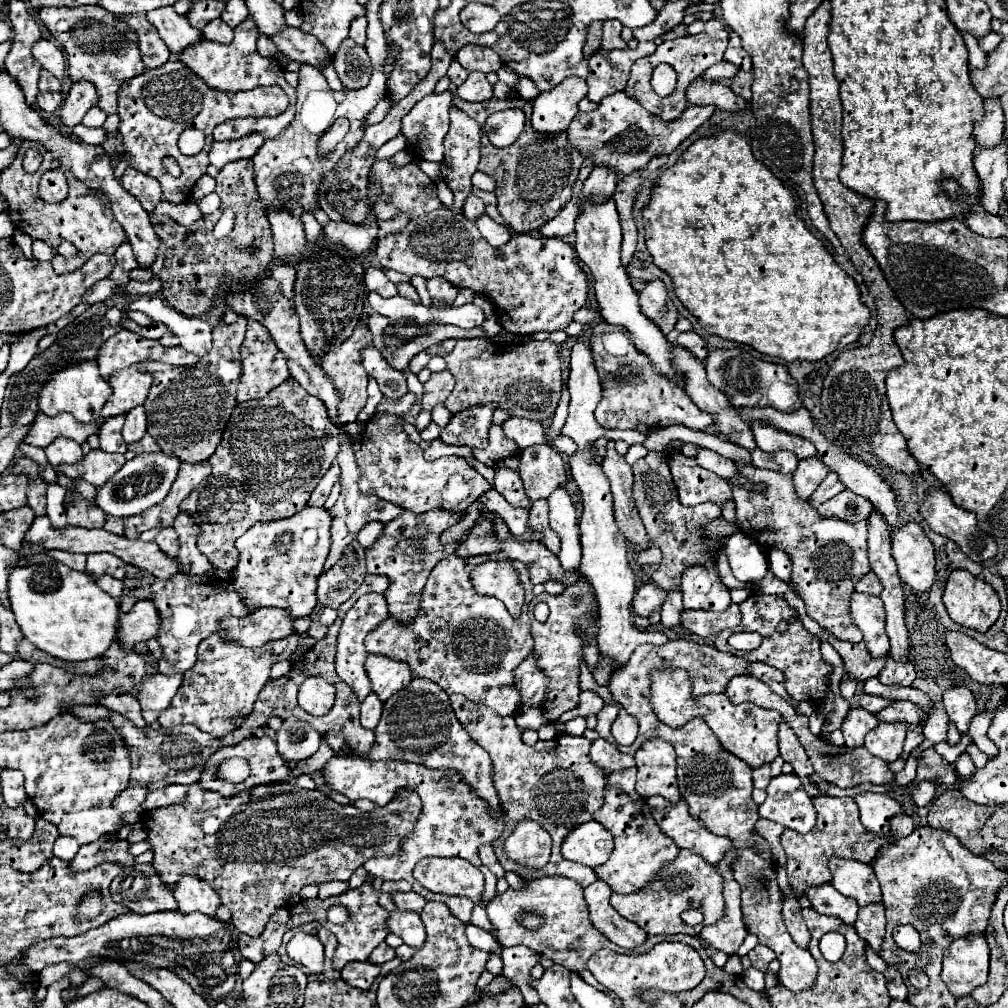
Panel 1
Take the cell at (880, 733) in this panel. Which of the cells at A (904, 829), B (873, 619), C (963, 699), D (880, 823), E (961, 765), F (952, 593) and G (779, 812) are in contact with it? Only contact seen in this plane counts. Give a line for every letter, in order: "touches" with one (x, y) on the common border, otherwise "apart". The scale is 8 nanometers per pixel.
A: apart
B: apart
C: apart
D: apart
E: apart
F: apart
G: apart

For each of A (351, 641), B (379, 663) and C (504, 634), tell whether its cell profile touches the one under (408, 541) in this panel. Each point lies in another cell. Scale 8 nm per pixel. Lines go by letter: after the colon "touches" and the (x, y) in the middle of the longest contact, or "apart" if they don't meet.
A: touches (387, 604)
B: apart
C: touches (420, 594)

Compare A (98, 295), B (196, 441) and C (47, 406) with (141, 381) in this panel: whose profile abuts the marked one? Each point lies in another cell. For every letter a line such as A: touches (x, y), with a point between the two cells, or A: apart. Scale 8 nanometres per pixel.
A: apart
B: touches (151, 383)
C: touches (106, 400)

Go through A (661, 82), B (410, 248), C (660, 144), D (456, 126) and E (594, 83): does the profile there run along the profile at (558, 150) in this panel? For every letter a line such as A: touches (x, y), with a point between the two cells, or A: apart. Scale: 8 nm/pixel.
A: apart
B: touches (521, 233)
C: touches (573, 147)
D: touches (479, 151)
E: apart

